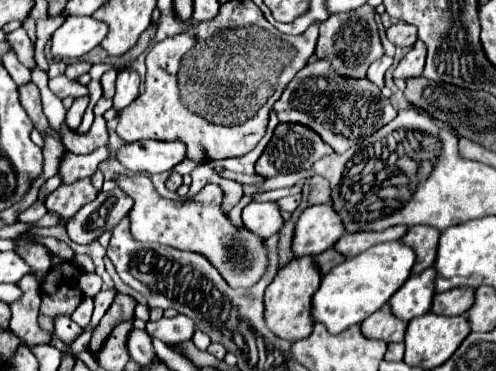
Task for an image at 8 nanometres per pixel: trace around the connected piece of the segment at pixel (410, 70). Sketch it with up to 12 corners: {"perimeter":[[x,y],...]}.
{"perimeter":[[417,41],[399,61],[393,77],[419,77],[425,65],[425,45]]}

